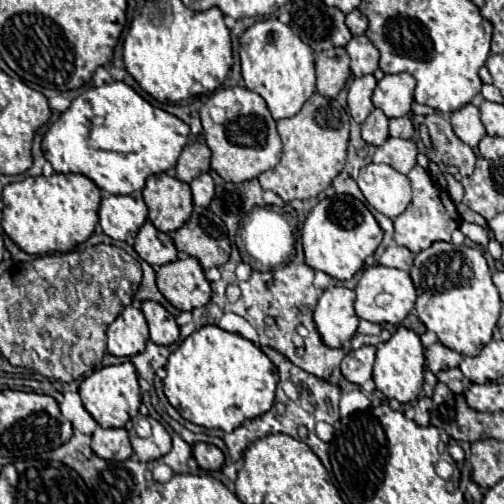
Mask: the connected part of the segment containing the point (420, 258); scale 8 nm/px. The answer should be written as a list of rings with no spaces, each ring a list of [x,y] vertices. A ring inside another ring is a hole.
[[[437,241],[415,255],[409,273],[419,291],[415,309],[425,327],[435,331],[445,347],[461,355],[481,353],[493,337],[501,311],[501,299],[491,281],[491,271],[483,253],[467,245]]]

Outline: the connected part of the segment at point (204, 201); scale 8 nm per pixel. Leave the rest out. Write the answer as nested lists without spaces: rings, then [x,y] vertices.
[[[201,173],[199,177],[195,177],[191,181],[191,191],[193,191],[193,203],[195,207],[207,207],[213,199],[215,193],[215,185],[209,173]]]

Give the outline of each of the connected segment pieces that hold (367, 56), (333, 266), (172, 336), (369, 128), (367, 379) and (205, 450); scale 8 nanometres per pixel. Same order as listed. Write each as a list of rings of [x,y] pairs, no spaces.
[[[365,35],[353,37],[345,49],[351,57],[351,71],[355,77],[373,73],[379,67],[379,51]]]
[[[333,195],[319,201],[309,213],[301,231],[305,263],[315,271],[323,271],[339,281],[351,279],[363,267],[365,259],[375,253],[381,239],[383,231],[371,211],[363,201],[351,195]]]
[[[143,301],[141,309],[147,317],[151,341],[157,345],[173,345],[179,339],[179,325],[175,317],[157,301]]]
[[[373,109],[369,113],[369,117],[361,123],[361,133],[363,133],[365,141],[379,147],[389,137],[389,119],[385,117],[385,113],[381,109]]]
[[[365,345],[361,349],[351,349],[345,355],[345,359],[341,361],[343,377],[365,391],[372,392],[375,390],[372,377],[375,352],[376,347],[373,345]]]
[[[195,443],[193,445],[193,457],[197,459],[199,467],[205,471],[215,471],[221,469],[225,463],[225,455],[219,447],[211,443]]]

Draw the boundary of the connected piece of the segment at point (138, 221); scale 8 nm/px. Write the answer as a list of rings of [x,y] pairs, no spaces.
[[[107,195],[99,207],[99,223],[111,239],[133,245],[139,227],[147,221],[147,205],[141,195]]]

